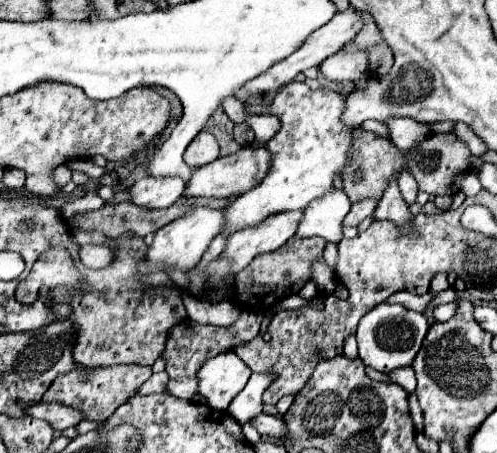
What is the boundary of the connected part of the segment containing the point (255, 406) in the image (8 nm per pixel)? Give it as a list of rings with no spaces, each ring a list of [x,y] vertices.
[[[251,374],[247,386],[239,392],[239,396],[229,404],[229,414],[237,422],[247,422],[255,420],[259,414],[263,414],[263,400],[261,394],[263,390],[271,384],[273,376],[271,374]]]

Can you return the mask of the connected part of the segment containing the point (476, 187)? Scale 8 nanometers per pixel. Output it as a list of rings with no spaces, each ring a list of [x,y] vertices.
[[[469,172],[469,176],[463,180],[463,188],[461,190],[465,192],[465,196],[475,196],[477,192],[481,192],[481,182],[479,182],[475,172]]]

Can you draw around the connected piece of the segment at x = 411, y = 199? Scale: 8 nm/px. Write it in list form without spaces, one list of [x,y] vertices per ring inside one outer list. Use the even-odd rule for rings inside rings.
[[[405,169],[402,171],[398,178],[398,186],[402,192],[405,202],[408,205],[416,202],[419,189],[409,170]]]

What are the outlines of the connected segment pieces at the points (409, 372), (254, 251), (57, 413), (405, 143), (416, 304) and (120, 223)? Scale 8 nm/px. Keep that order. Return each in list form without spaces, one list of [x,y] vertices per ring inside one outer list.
[[[397,368],[397,370],[391,370],[391,372],[387,372],[385,374],[391,382],[397,382],[399,386],[403,386],[407,392],[413,392],[415,390],[415,372],[413,372],[413,368]]]
[[[303,210],[279,212],[261,220],[257,226],[245,228],[229,236],[223,256],[233,260],[233,272],[243,270],[257,254],[273,252],[295,236]]]
[[[33,404],[29,406],[27,414],[35,416],[35,418],[41,418],[41,420],[49,420],[49,424],[55,428],[55,430],[65,430],[69,426],[75,426],[83,420],[83,416],[73,410],[73,408],[67,408],[63,404]]]
[[[409,118],[391,120],[389,122],[389,130],[391,130],[393,144],[405,154],[431,134],[431,128],[427,124],[419,124],[419,122],[409,120]]]
[[[401,291],[389,296],[387,304],[402,304],[408,310],[422,313],[432,298],[433,296],[429,293],[425,294],[425,296],[419,296],[410,292]]]
[[[181,196],[175,204],[171,204],[169,208],[163,208],[163,210],[149,210],[149,208],[141,208],[137,204],[131,204],[131,202],[119,202],[119,204],[105,202],[99,210],[93,210],[93,212],[87,212],[87,214],[77,214],[77,222],[79,222],[79,228],[83,228],[83,230],[99,230],[99,232],[103,232],[109,238],[117,238],[123,232],[135,232],[137,236],[147,236],[149,232],[157,232],[159,228],[163,228],[165,224],[169,224],[171,220],[175,220],[177,216],[185,214],[191,208],[197,208],[197,206],[221,208],[221,206],[227,206],[231,202],[233,202],[233,198],[215,200],[215,198],[187,198],[187,196]]]

